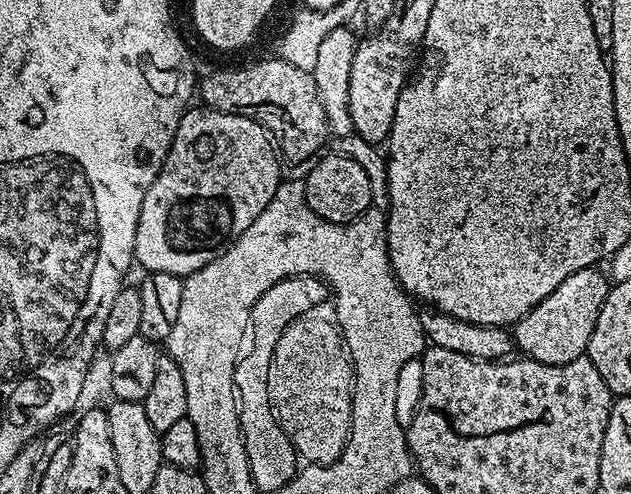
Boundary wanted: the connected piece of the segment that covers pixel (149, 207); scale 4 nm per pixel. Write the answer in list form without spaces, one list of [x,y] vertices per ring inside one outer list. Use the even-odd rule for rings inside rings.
[[[187,109],[183,111],[182,119],[178,123],[178,128],[174,134],[172,145],[166,154],[166,159],[162,163],[158,174],[155,175],[152,185],[146,190],[144,205],[140,209],[138,228],[136,229],[134,257],[137,266],[146,267],[145,270],[147,272],[159,271],[160,273],[172,273],[173,275],[185,277],[196,273],[200,269],[204,269],[204,265],[208,265],[215,257],[221,255],[235,239],[240,237],[240,233],[244,233],[244,229],[248,229],[248,225],[252,225],[252,221],[256,221],[256,217],[260,217],[260,213],[264,213],[264,209],[268,205],[268,201],[272,201],[272,197],[276,193],[279,183],[283,182],[284,171],[280,166],[279,152],[276,150],[275,144],[272,142],[266,128],[261,123],[256,122],[254,119],[244,117],[243,115],[233,115],[232,113],[212,111],[209,109],[201,110],[193,111],[193,109]]]

